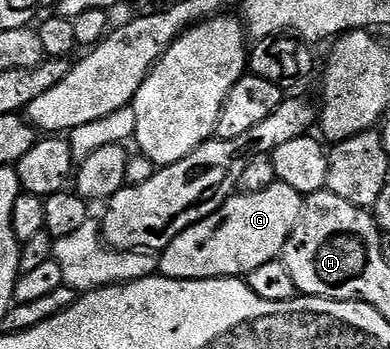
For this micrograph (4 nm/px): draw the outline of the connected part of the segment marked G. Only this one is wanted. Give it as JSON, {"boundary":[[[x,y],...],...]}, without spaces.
{"boundary":[[[283,183],[267,186],[259,194],[238,191],[207,218],[183,230],[159,253],[159,272],[169,280],[224,280],[245,278],[263,262],[278,259],[295,222],[299,222],[302,193]]]}

